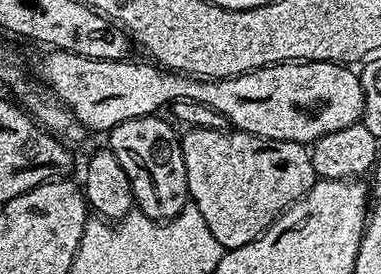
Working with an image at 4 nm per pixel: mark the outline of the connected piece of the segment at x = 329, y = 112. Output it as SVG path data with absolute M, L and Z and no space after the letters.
M49 49L46 52L46 57L41 61L41 77L46 81L48 92L52 94L60 104L63 104L71 110L79 123L85 126L86 130L93 131L93 129L102 129L108 131L113 129L119 123L127 123L127 119L139 119L140 117L147 117L161 111L161 108L172 106L177 100L193 100L195 103L206 104L207 107L213 108L219 115L225 117L226 122L234 130L242 133L250 133L251 135L259 135L266 137L269 141L294 141L303 146L308 146L310 143L320 139L323 135L331 135L331 131L339 131L343 127L351 127L358 124L361 119L361 112L363 111L363 87L361 86L361 78L356 72L353 73L348 64L338 63L335 61L284 61L282 65L268 65L262 69L253 69L249 73L240 73L238 77L218 77L216 79L206 79L196 75L187 73L174 73L171 69L163 69L155 63L148 63L149 65L140 65L134 59L126 59L124 61L100 61L99 59L87 59L83 55L75 55L68 53L62 49Z

